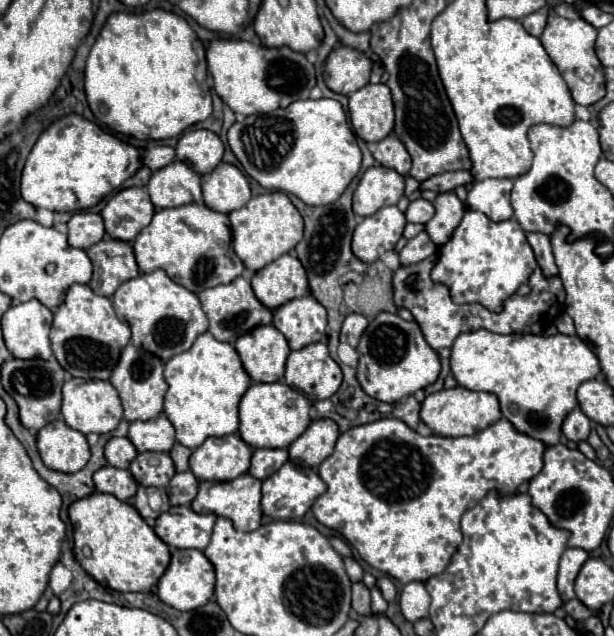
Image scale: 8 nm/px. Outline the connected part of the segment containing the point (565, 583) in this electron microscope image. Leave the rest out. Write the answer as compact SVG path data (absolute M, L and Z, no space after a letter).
M567 548L563 552L561 562L559 562L559 574L557 574L557 590L561 594L563 604L567 600L575 598L573 584L575 584L575 578L577 578L577 574L579 574L579 570L587 558L589 558L587 552L581 548Z

